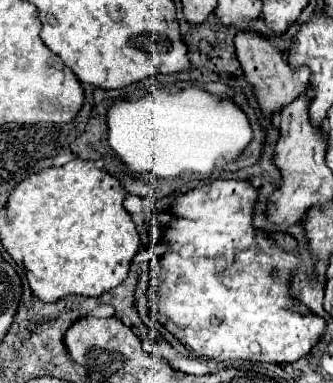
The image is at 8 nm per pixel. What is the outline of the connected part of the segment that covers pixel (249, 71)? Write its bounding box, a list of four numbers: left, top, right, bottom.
[235,32,309,118]

